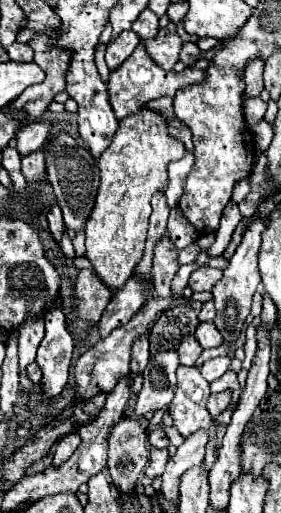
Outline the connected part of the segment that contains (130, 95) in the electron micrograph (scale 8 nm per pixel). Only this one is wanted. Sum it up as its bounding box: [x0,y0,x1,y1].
[109,41,207,119]

